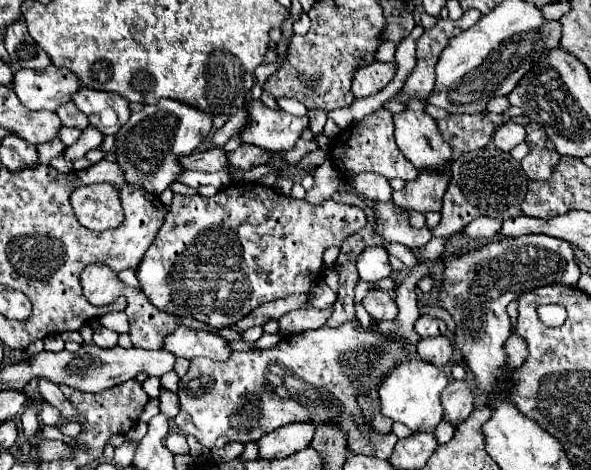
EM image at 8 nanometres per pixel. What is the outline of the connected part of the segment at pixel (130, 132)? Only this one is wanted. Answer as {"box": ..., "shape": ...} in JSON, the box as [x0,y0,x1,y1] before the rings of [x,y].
{"box":[115,100,211,196],"shape":[[[163,100],[131,114],[129,122],[123,124],[123,130],[115,134],[115,156],[125,182],[159,196],[183,174],[179,158],[195,152],[209,132],[211,118],[207,118],[207,114],[199,114],[199,110],[191,110],[191,106],[183,106],[181,102]]]}

